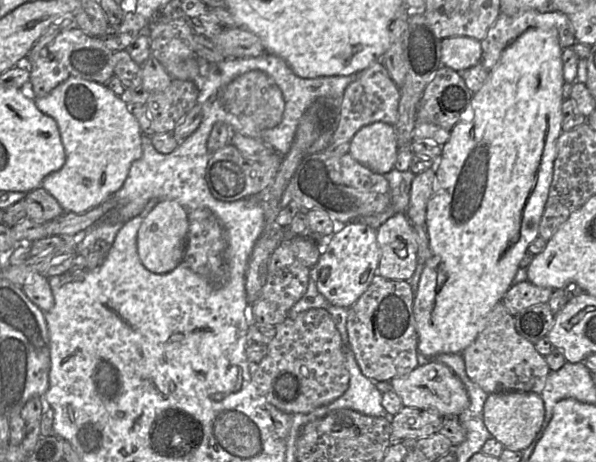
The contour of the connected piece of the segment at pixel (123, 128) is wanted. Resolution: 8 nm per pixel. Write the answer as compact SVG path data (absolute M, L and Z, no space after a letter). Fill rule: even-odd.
M74 76L46 96L34 99L41 112L56 120L66 152L65 164L45 177L42 188L59 202L66 213L81 214L111 198L125 183L132 163L142 156L142 131L131 106L107 85Z

